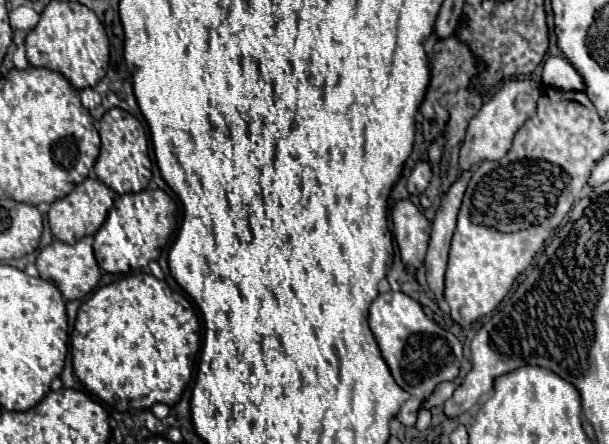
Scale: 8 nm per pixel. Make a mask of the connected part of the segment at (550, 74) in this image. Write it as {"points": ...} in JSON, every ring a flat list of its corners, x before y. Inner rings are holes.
{"points":[[548,58,542,68,542,82,560,90,586,90,580,74,572,68,572,64,566,58]]}

